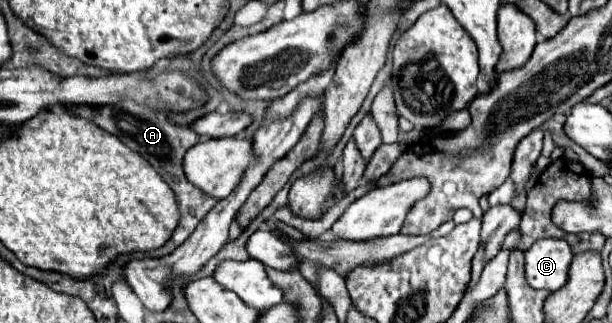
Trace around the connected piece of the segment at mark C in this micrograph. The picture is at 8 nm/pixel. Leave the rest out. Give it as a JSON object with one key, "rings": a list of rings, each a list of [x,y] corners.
{"rings":[[[559,238],[537,240],[525,252],[525,278],[533,288],[559,290],[569,278],[571,246]]]}

